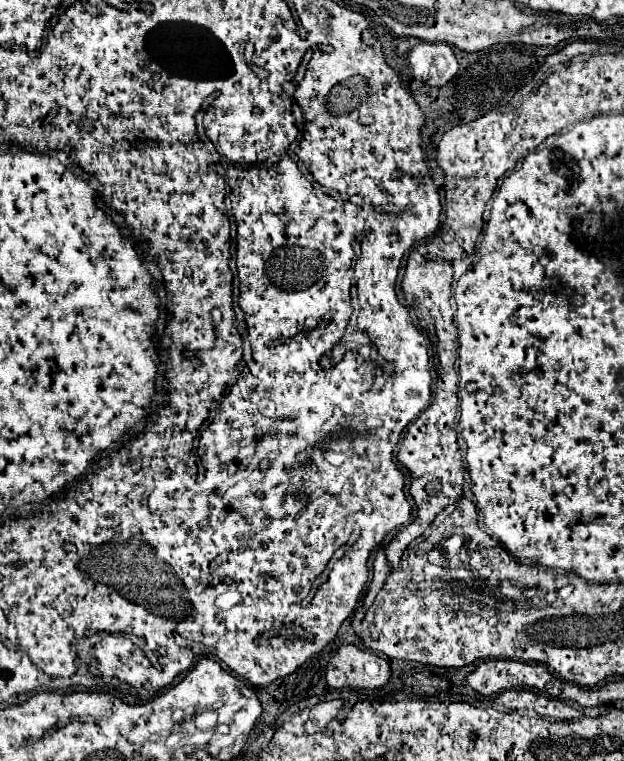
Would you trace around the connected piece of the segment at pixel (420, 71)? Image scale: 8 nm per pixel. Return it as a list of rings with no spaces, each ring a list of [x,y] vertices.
[[[421,42],[417,44],[411,54],[411,68],[413,76],[423,78],[429,86],[445,86],[459,70],[457,58],[449,44],[429,44]]]

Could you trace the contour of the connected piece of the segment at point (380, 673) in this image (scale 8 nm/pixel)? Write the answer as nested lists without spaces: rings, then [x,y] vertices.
[[[353,644],[341,646],[327,664],[325,678],[331,688],[381,688],[391,676],[387,660]]]

